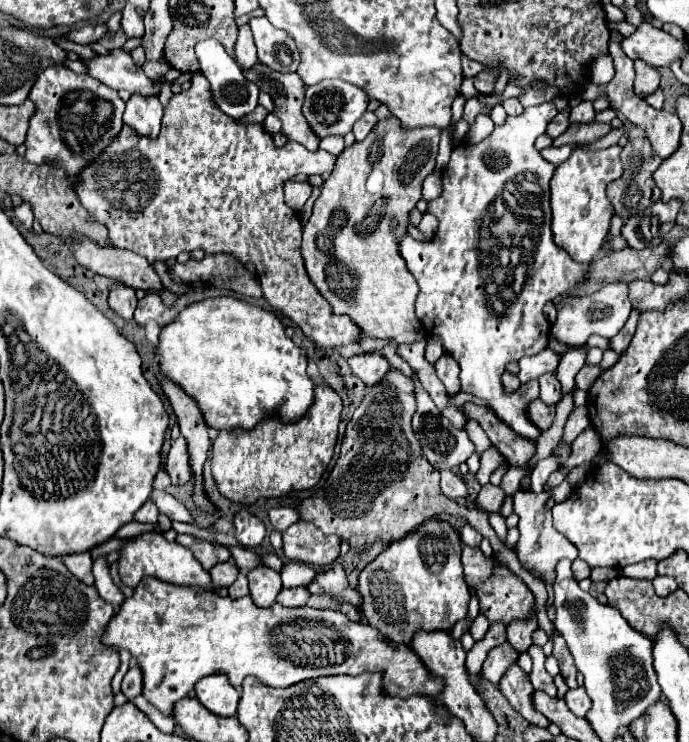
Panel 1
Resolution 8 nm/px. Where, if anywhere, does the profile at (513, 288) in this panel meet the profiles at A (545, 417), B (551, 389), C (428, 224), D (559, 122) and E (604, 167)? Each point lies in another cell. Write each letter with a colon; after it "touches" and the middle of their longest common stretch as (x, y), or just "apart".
A: touches (529, 417)
B: touches (539, 387)
C: touches (438, 221)
D: touches (550, 121)
E: touches (565, 251)

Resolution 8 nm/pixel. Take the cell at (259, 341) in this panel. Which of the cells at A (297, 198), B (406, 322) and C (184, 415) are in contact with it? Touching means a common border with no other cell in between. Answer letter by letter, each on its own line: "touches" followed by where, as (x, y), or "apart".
A: apart
B: apart
C: touches (189, 395)

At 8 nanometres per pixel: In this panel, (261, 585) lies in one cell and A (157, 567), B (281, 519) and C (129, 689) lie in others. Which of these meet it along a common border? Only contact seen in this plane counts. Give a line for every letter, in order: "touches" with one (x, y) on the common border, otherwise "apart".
A: apart
B: apart
C: apart

